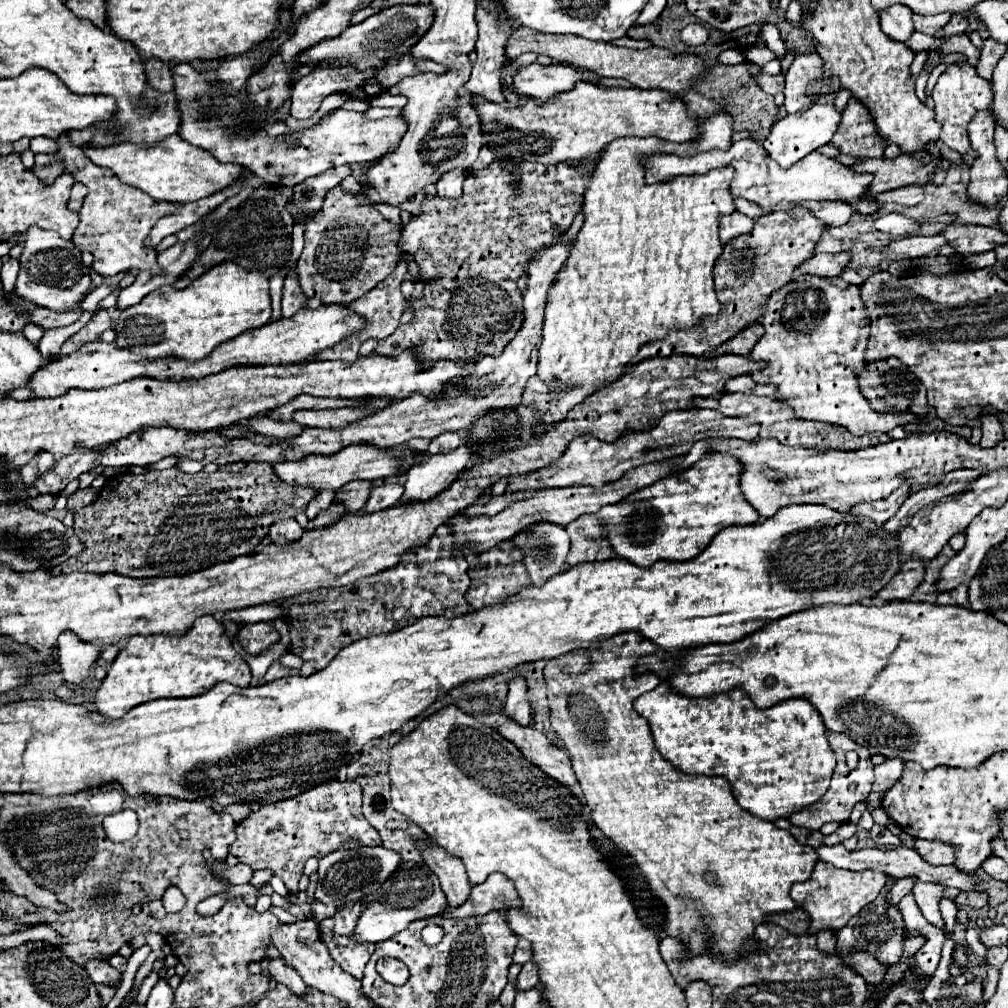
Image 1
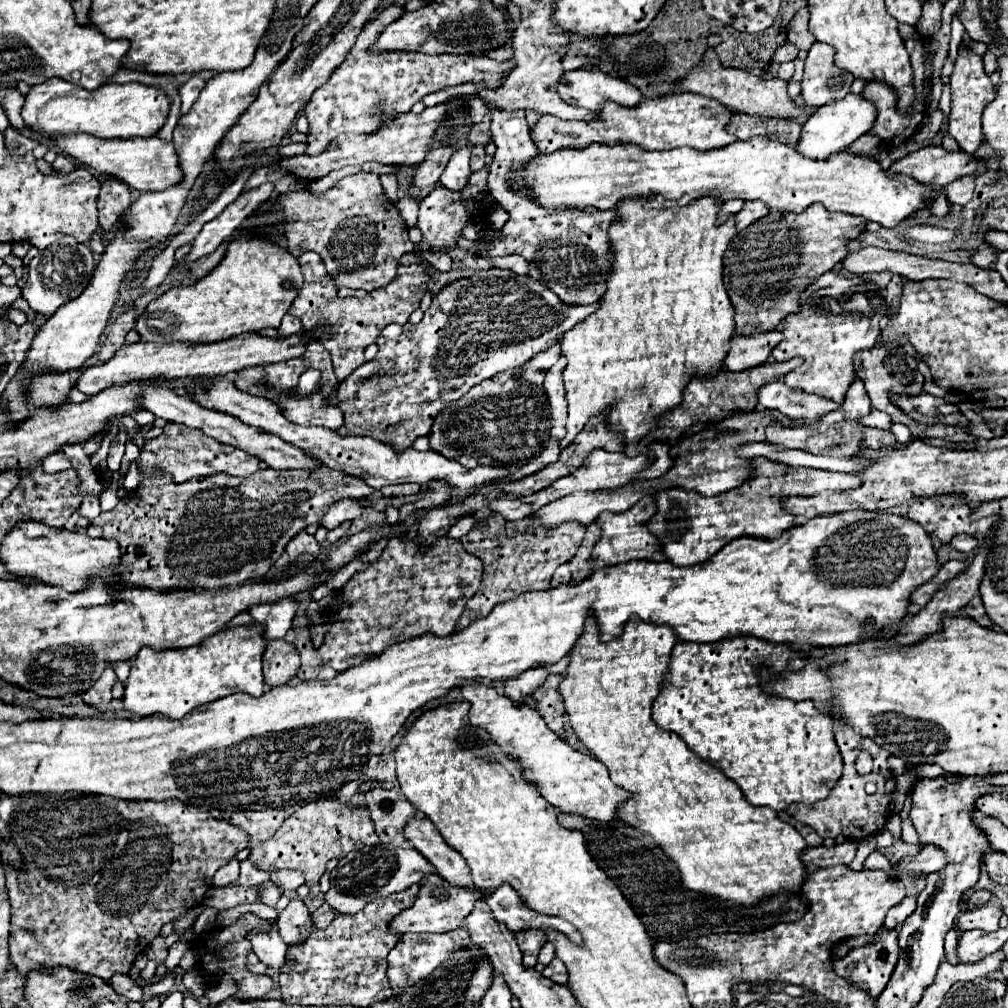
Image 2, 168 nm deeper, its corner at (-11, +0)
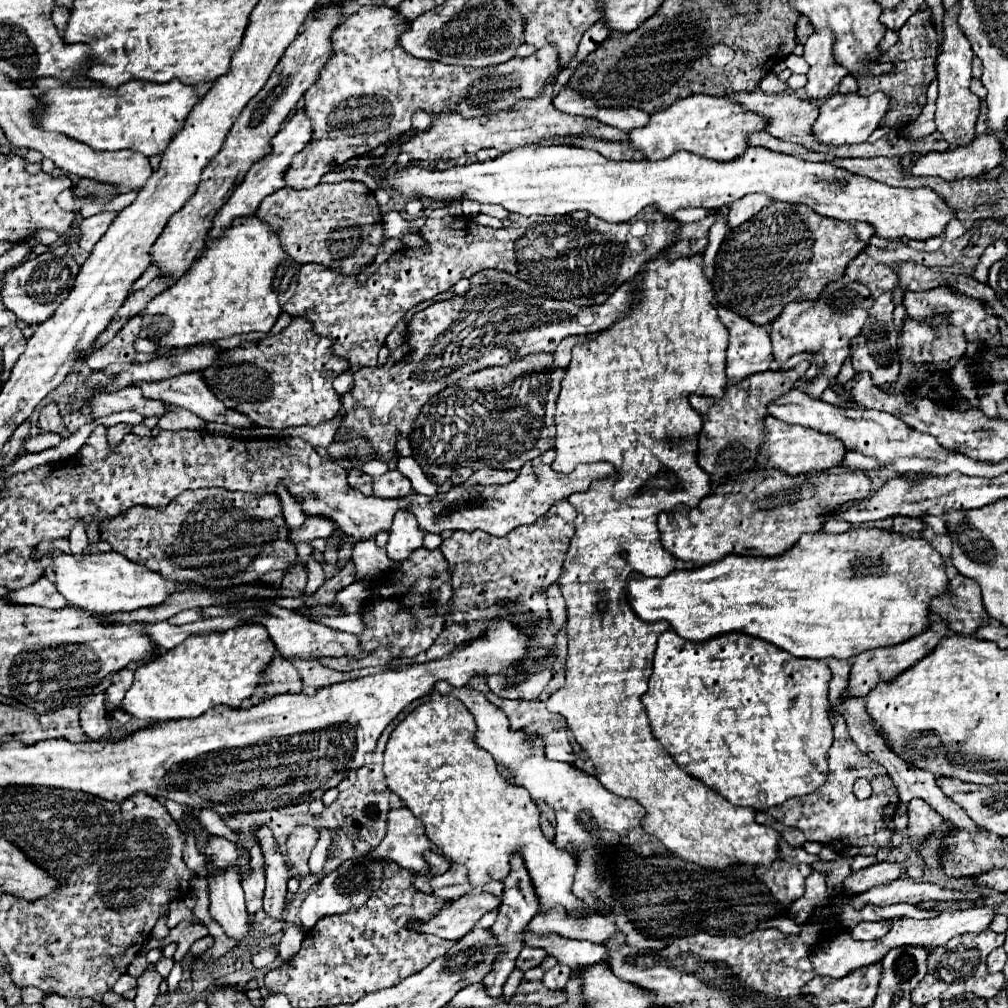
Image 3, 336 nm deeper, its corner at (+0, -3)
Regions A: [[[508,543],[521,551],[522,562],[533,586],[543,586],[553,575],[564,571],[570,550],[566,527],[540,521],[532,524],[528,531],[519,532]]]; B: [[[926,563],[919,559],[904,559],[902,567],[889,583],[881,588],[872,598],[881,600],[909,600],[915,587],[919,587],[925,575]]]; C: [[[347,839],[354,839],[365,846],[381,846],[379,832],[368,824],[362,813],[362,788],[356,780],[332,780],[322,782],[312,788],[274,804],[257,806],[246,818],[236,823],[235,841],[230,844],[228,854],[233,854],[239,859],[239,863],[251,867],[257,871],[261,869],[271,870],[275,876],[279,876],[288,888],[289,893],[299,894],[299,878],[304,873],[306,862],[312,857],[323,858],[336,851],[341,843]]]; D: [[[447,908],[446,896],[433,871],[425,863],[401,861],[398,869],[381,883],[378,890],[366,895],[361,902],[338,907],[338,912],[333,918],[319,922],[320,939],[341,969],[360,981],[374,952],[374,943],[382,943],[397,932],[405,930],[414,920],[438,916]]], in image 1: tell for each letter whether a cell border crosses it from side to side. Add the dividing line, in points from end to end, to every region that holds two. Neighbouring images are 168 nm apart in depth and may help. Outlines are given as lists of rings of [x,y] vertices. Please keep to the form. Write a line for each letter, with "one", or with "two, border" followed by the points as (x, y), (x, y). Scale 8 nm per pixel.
A: one
B: one
C: one
D: two, border (361, 901), (363, 907), (349, 937), (353, 940), (373, 943)

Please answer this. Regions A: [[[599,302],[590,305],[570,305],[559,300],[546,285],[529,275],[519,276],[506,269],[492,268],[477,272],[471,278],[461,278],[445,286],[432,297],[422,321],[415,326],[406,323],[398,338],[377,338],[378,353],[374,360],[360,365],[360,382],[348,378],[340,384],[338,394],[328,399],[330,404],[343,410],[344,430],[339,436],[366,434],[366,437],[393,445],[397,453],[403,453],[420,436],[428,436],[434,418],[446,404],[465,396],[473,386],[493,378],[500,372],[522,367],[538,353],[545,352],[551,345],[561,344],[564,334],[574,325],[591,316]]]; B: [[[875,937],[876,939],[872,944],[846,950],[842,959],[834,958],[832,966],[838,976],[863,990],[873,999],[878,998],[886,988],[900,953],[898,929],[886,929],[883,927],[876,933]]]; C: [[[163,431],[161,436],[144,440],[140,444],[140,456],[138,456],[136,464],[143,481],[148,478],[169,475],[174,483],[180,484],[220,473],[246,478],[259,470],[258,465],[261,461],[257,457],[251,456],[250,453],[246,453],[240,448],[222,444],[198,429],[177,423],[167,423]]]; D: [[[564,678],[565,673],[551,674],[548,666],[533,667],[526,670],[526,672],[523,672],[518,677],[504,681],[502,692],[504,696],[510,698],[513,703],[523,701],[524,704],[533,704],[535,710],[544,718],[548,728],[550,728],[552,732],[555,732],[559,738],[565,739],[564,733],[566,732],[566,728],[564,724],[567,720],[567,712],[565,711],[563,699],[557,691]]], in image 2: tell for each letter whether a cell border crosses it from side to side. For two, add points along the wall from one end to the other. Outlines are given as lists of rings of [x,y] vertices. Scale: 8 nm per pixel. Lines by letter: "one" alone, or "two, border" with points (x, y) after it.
A: one
B: one
C: one
D: two, border (550, 673), (530, 696), (533, 703)

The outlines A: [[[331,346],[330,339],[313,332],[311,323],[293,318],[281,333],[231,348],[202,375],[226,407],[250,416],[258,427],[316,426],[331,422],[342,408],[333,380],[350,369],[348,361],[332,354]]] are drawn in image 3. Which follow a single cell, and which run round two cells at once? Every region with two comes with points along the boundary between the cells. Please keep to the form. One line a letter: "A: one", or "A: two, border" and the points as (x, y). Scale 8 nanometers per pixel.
A: one

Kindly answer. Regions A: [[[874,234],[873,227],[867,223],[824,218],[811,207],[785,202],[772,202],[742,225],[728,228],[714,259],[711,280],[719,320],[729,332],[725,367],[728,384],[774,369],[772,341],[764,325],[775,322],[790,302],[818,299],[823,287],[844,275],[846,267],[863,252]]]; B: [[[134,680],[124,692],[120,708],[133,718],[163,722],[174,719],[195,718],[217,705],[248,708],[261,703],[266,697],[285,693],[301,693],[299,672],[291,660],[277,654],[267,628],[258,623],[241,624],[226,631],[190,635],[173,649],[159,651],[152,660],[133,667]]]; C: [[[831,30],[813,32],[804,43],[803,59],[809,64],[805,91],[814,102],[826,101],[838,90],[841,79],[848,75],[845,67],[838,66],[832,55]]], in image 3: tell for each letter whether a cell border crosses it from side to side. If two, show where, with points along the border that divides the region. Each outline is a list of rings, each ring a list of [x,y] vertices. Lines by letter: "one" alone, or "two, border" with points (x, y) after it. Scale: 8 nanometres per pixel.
A: two, border (715, 300), (720, 305), (724, 305), (744, 318), (763, 326)
B: two, border (276, 653), (264, 667), (262, 680), (241, 706)
C: one

